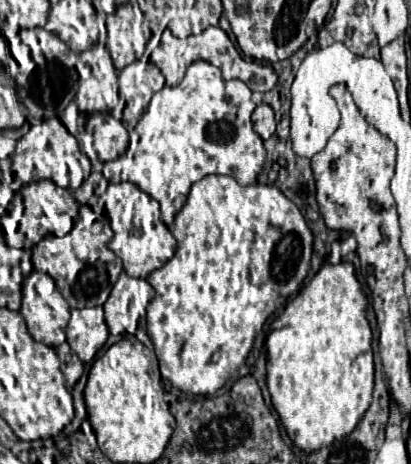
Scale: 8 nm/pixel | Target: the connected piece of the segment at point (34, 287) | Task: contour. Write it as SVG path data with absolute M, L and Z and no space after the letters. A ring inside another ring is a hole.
M33 270L25 278L19 312L23 314L27 328L37 342L43 342L43 344L53 346L53 348L57 348L61 342L65 342L65 328L67 328L67 322L69 322L69 304L59 294L59 290L55 288L55 282L51 280L51 276L48 274Z

